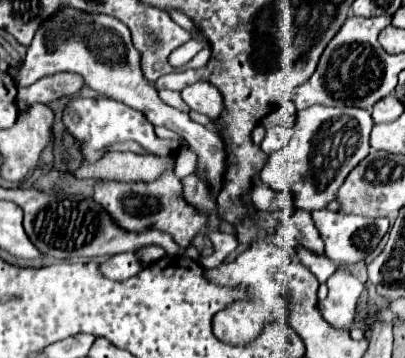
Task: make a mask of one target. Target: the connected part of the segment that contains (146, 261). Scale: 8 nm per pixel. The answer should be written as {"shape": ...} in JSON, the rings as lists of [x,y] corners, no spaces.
{"shape":[[[151,245],[141,249],[136,249],[134,255],[142,261],[142,265],[150,265],[150,263],[162,259],[162,257],[166,255],[166,251],[164,251],[162,247]]]}

